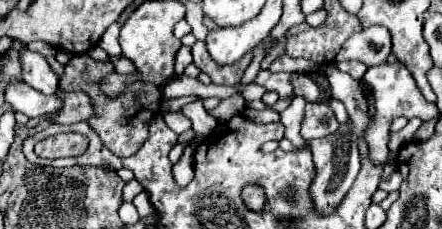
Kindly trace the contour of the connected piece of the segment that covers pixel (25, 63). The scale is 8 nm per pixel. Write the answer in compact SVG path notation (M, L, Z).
M21 49L21 55L19 55L19 61L21 61L21 69L23 69L23 81L45 93L45 95L53 95L57 93L59 89L59 77L55 75L55 71L49 67L47 59L39 53L33 53L29 49Z

